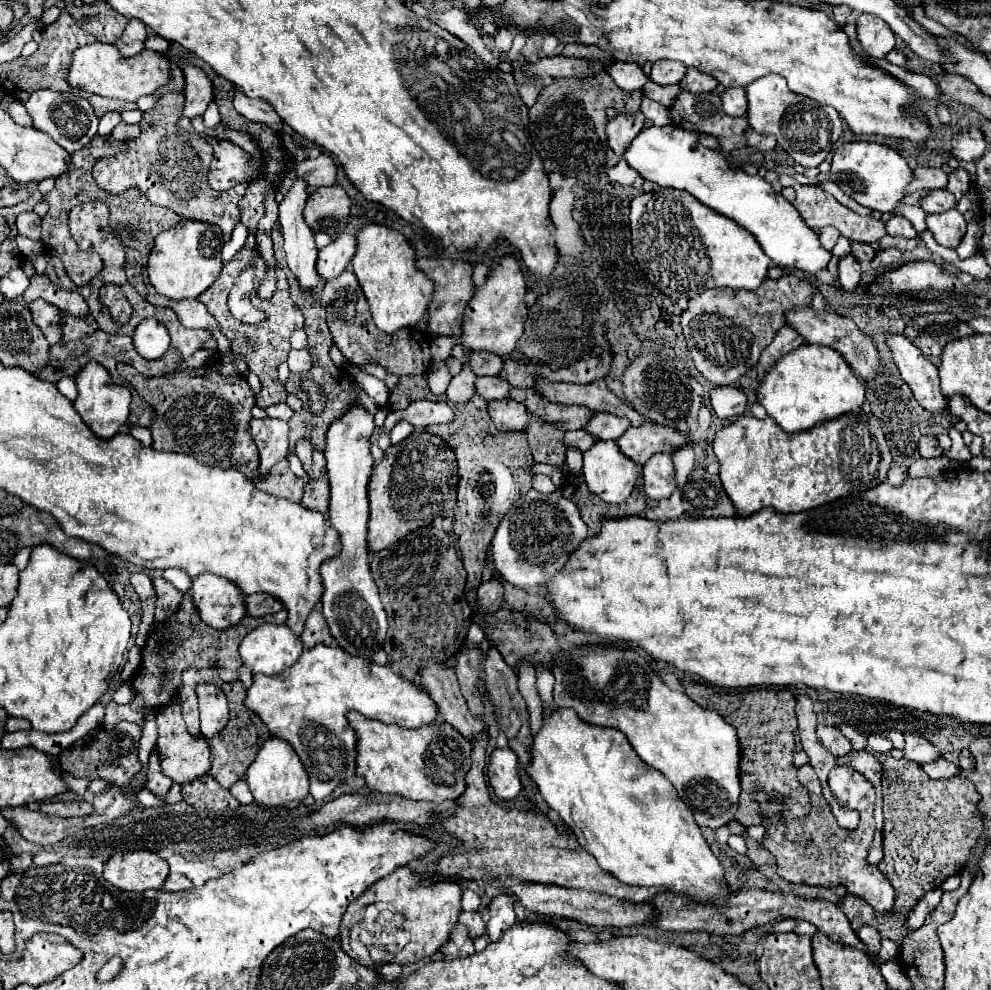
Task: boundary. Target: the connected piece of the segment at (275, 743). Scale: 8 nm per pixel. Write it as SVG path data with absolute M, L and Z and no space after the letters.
M270 737L258 751L254 763L248 767L248 775L246 775L248 787L254 795L254 801L268 805L268 807L276 807L276 805L284 805L288 801L302 801L308 795L308 773L300 761L300 757L296 755L294 747L280 737Z

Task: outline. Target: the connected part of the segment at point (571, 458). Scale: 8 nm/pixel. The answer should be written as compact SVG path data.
M576 449L566 451L566 467L570 475L582 475L582 453Z

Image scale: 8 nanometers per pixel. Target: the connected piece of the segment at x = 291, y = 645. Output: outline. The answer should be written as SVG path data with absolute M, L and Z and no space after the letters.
M264 623L252 629L240 643L240 657L252 673L276 675L296 663L302 655L302 641L288 625Z

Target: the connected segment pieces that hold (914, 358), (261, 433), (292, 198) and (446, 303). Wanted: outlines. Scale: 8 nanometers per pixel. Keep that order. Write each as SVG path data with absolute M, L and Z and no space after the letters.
M890 335L888 345L894 353L894 361L900 369L900 375L904 383L912 389L918 405L928 413L950 417L950 423L956 425L960 417L950 413L948 401L940 391L938 369L928 359L924 359L922 351L916 349L904 335Z
M252 419L250 421L250 433L254 437L254 443L258 447L260 455L260 471L252 479L262 479L268 475L268 471L288 455L288 423L280 419Z
M294 179L292 189L284 197L284 201L280 203L280 225L282 225L282 235L284 235L284 251L286 251L288 267L298 277L298 283L300 283L302 289L318 291L318 289L322 289L320 285L324 285L324 281L320 281L320 275L316 273L316 255L318 255L318 249L314 245L314 233L312 233L312 229L306 225L306 221L302 217L306 199L308 199L308 193L306 193L304 183Z
M418 259L416 267L424 271L428 279L434 281L434 293L428 305L428 335L432 339L440 335L460 335L460 323L462 323L464 309L474 295L472 265L464 261L452 261L452 259Z

